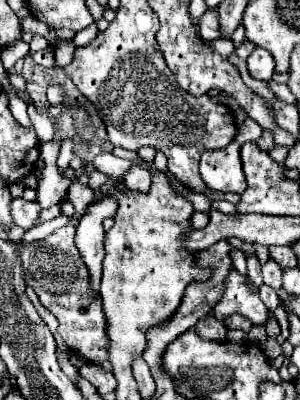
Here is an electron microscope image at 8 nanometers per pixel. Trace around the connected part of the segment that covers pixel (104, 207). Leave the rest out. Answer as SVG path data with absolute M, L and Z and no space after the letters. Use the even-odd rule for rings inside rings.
M108 195L90 203L76 227L76 247L88 265L94 291L100 289L102 259L104 259L104 229L102 221L116 215L116 197Z

